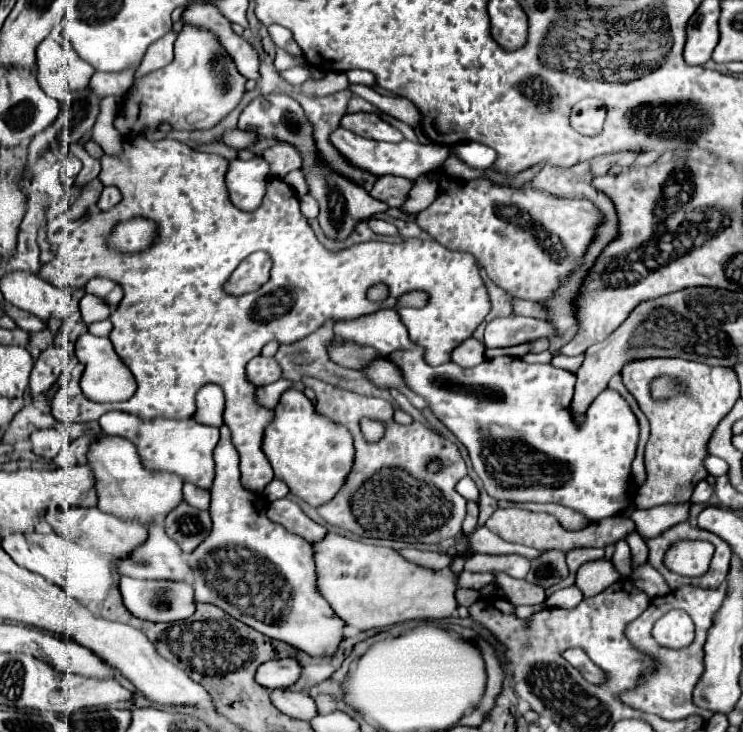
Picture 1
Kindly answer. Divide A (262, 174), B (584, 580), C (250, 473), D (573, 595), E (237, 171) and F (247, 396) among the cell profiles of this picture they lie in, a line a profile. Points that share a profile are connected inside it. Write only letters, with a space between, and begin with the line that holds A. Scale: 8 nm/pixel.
A E
B
C F
D

